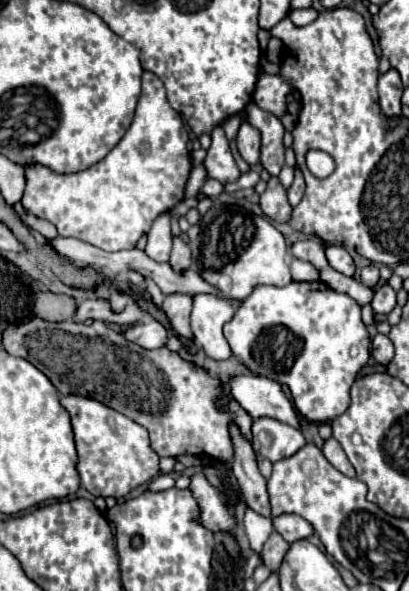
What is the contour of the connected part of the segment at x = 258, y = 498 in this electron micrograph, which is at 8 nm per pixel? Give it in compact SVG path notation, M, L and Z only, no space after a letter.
M230 425L230 433L234 441L234 463L230 467L240 483L246 505L260 515L270 517L272 507L268 497L268 479L258 471L256 453L252 451L252 445L244 437L240 437L236 425Z

